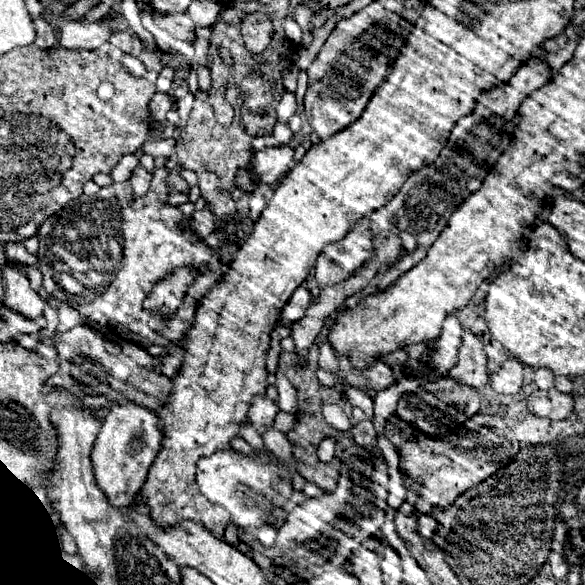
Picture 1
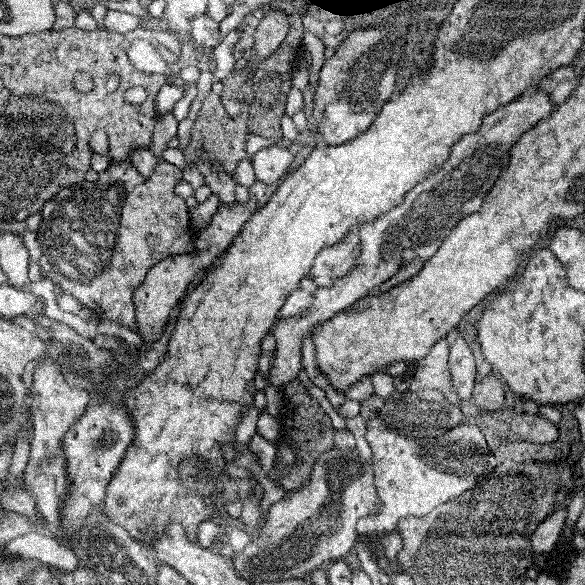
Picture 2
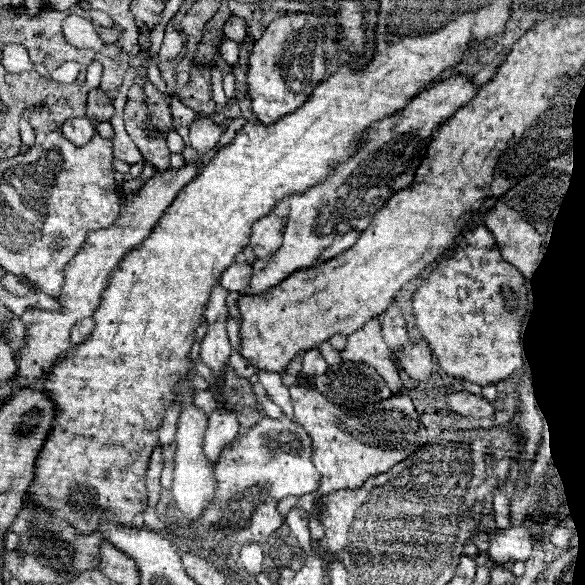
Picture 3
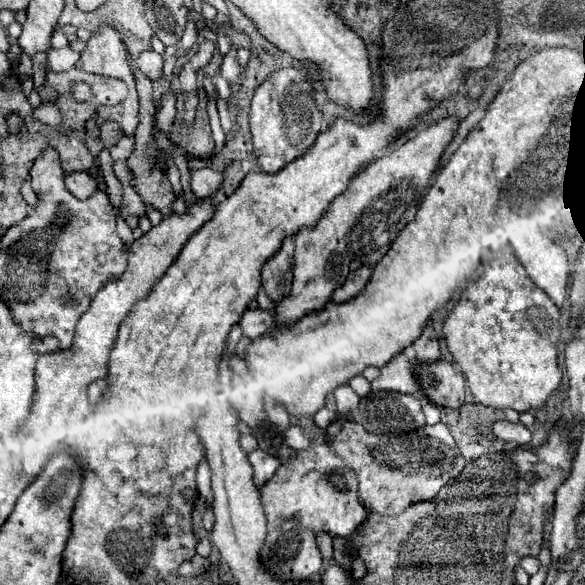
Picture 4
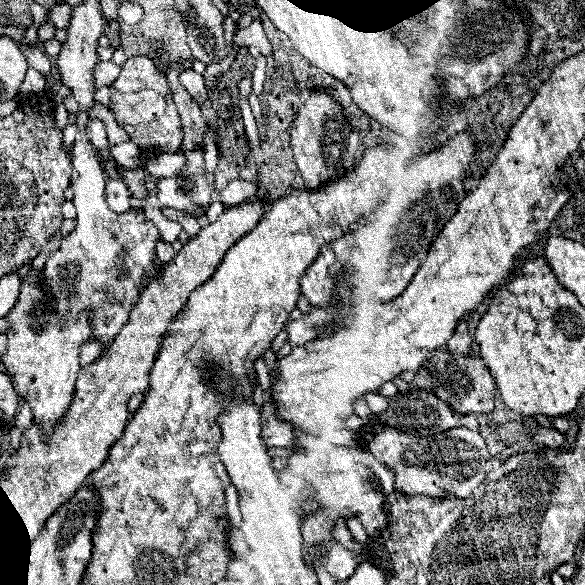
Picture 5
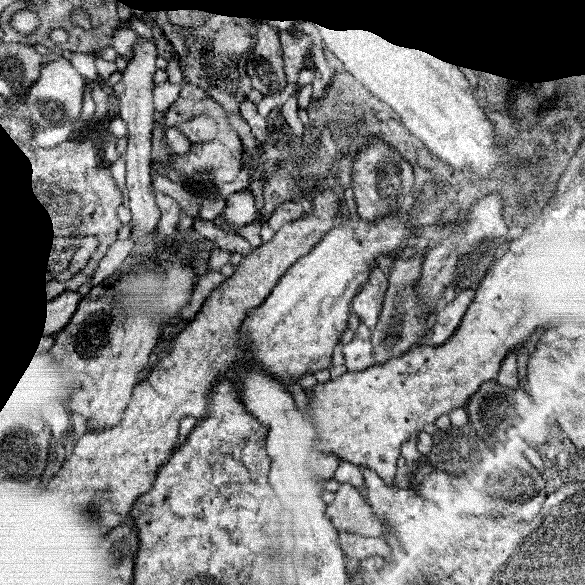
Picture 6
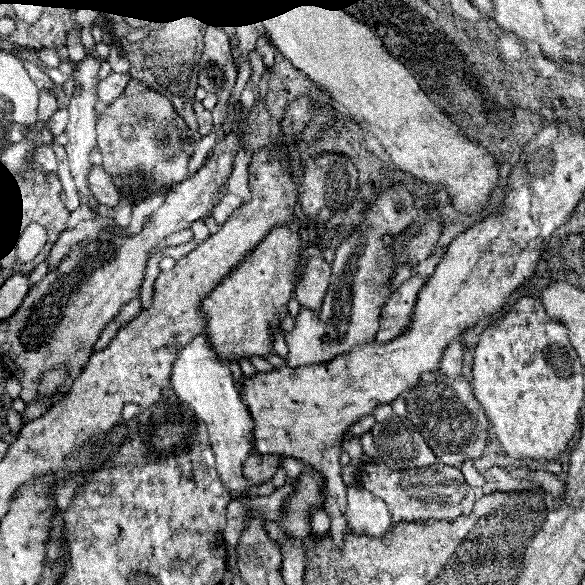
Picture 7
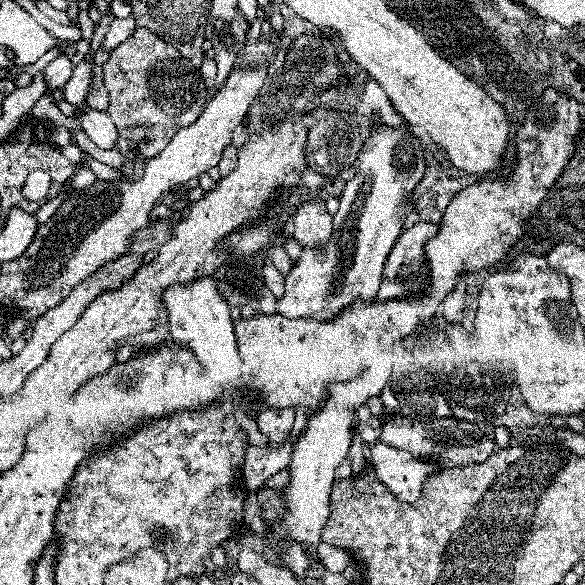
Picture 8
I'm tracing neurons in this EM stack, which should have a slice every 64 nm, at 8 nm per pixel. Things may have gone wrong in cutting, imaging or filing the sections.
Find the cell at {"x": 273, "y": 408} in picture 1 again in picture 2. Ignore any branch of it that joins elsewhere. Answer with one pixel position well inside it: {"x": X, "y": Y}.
{"x": 246, "y": 430}

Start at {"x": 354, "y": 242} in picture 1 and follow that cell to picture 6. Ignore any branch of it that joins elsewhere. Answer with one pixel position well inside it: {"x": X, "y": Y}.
{"x": 367, "y": 305}

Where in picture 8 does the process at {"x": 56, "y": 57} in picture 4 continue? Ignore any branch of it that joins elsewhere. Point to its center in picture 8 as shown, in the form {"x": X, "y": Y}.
{"x": 121, "y": 30}

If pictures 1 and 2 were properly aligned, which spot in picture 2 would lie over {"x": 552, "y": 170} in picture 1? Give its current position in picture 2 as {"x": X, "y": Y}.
{"x": 553, "y": 194}

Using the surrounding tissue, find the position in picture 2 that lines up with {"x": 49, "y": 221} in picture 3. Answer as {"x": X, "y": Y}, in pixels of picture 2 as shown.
{"x": 116, "y": 246}

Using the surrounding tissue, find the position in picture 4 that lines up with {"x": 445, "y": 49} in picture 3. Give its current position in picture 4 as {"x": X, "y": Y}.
{"x": 442, "y": 82}

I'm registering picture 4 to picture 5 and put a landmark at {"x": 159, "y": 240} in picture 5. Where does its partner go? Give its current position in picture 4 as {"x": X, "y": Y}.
{"x": 120, "y": 227}

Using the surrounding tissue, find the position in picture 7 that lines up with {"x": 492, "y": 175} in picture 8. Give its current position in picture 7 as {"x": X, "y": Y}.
{"x": 490, "y": 222}

